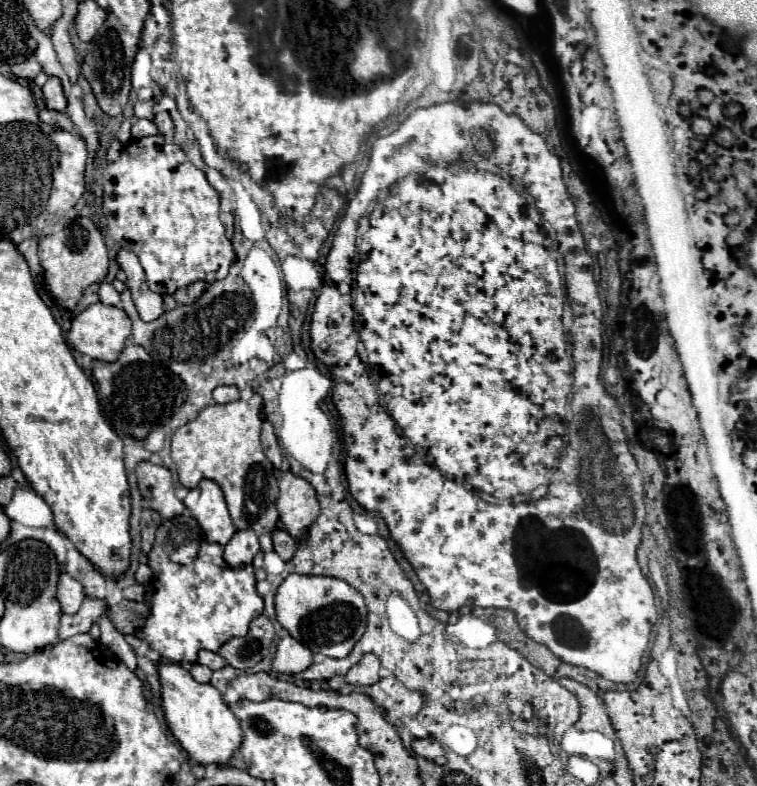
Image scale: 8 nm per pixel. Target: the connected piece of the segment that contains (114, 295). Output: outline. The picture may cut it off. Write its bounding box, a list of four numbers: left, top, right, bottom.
[99,283,121,307]

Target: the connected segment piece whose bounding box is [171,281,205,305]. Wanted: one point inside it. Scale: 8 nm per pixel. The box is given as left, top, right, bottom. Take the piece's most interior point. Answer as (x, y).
(188, 294)

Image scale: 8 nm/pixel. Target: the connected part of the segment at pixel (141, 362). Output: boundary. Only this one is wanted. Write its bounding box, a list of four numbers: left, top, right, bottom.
[91,345,185,439]

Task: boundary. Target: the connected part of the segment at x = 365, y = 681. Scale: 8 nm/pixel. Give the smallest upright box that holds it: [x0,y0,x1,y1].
[345,653,381,685]

